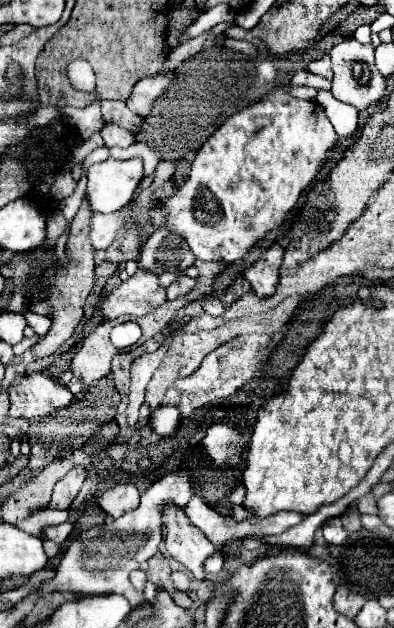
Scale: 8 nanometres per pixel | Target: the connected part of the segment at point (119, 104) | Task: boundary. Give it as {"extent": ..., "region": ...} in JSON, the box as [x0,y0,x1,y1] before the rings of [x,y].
{"extent":[102,101,142,133],"region":[[[102,101],[102,117],[104,121],[116,123],[130,133],[140,133],[142,127],[142,117],[132,113],[124,101]]]}

